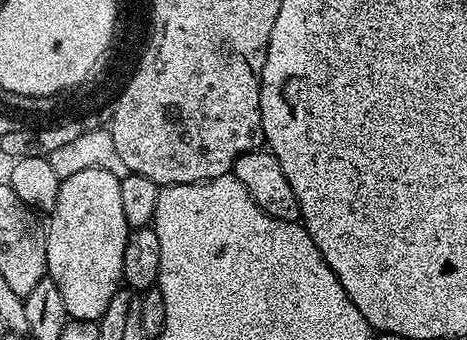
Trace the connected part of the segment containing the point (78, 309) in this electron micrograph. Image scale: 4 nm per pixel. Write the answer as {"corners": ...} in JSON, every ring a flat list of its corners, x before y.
{"corners":[[101,166,78,170,78,174,60,181,58,202,50,213,52,221,46,224,47,279,58,286,66,314,74,320,99,322,106,314,106,306,122,288,122,254,130,229,118,191,120,176,110,169]]}

